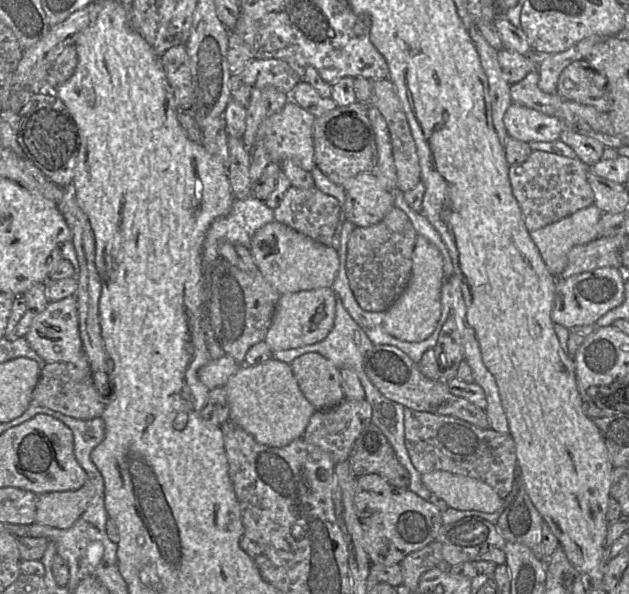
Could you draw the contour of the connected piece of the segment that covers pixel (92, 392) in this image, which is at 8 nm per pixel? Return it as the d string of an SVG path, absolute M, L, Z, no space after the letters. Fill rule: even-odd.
M41 375L30 403L82 420L101 417L106 404L107 398L96 390L92 377L82 382L63 382Z

